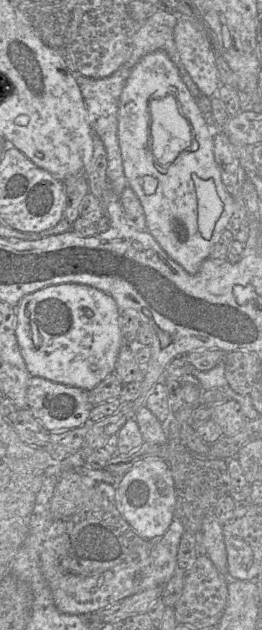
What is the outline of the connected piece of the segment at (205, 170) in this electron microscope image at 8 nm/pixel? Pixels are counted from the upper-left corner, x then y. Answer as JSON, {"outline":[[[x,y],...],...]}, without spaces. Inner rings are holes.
{"outline":[[[161,50],[145,55],[132,69],[119,100],[118,140],[127,185],[137,196],[145,215],[146,230],[155,239],[167,256],[179,264],[187,273],[198,272],[201,263],[210,256],[213,246],[234,212],[234,199],[226,191],[220,171],[214,159],[213,129],[208,125],[198,108],[194,97],[182,81],[179,71],[168,55]],[[173,95],[177,108],[188,122],[192,140],[191,144],[170,165],[160,166],[151,151],[150,141],[150,101]]]}

